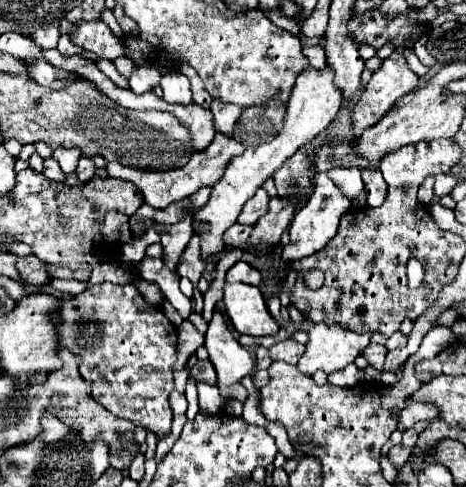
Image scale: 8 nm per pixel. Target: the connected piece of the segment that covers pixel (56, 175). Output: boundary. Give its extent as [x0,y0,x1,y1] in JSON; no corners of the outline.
[42,157,64,182]

